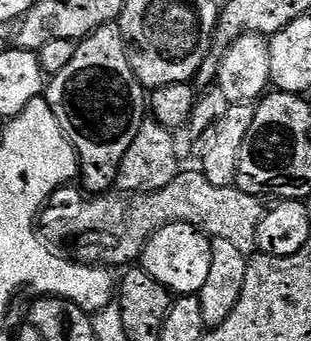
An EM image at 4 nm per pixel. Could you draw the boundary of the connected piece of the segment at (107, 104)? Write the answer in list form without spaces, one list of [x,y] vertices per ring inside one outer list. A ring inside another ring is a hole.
[[[109,22],[76,45],[76,56],[49,79],[44,91],[60,128],[78,153],[80,182],[97,196],[118,181],[120,160],[148,118],[148,94],[136,80],[117,22]]]

